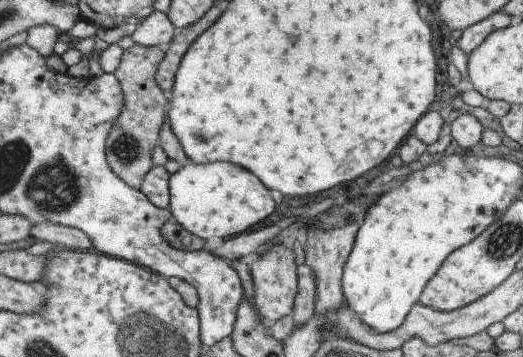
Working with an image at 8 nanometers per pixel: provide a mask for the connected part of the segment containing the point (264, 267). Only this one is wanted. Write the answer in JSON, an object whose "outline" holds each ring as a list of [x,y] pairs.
{"outline":[[[275,244],[266,252],[259,253],[252,266],[252,277],[256,289],[257,307],[259,313],[268,323],[289,316],[295,306],[295,296],[299,290],[297,282],[298,267],[295,264],[295,254],[285,244]]]}

